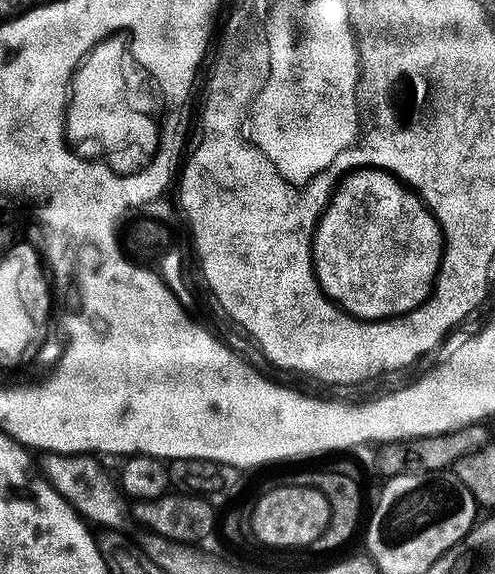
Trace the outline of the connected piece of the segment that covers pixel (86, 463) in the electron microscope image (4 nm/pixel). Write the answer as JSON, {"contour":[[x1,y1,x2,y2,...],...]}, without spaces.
{"contour":[[47,452,41,453,38,458,39,473,54,487,57,492,64,497,76,511,80,513,80,517,87,520,89,523,104,526,100,528,107,528,112,532,120,532,125,528,124,517,127,519,130,514,130,506,126,501,125,495,122,493,119,485,114,481,110,475,104,471,104,466,99,457,90,454,49,454]]}

